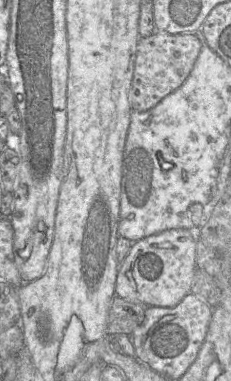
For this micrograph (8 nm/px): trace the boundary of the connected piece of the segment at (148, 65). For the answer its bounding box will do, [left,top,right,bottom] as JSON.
[128,31,201,111]

